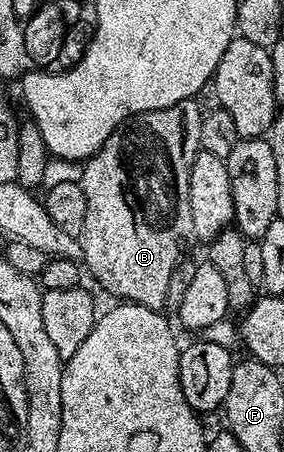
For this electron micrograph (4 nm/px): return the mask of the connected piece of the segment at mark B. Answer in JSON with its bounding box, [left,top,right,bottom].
[80,98,204,310]

